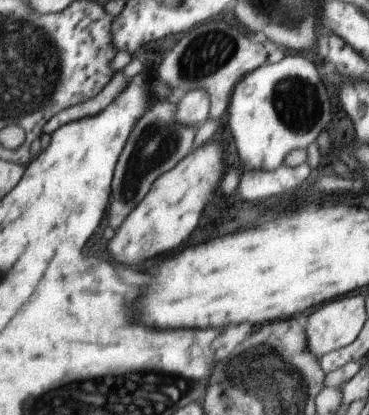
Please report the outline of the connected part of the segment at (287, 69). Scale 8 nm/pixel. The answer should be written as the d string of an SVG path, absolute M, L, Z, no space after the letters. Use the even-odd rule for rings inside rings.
M298 54L286 56L278 63L266 62L249 72L234 86L228 102L228 126L234 138L234 146L241 162L241 168L254 172L258 168L274 170L284 164L286 154L297 148L308 148L322 131L332 124L332 108L328 92L324 90L316 66Z

